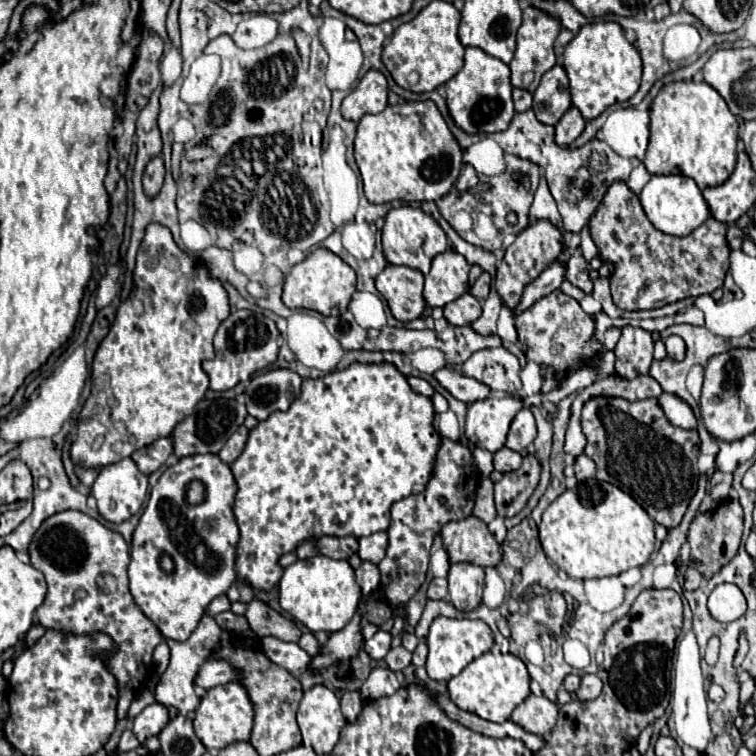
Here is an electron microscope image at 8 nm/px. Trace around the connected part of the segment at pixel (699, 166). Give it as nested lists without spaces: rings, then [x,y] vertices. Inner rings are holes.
[[[705,81],[665,85],[651,105],[651,137],[643,165],[651,175],[687,175],[699,189],[717,187],[735,169],[739,121]]]

